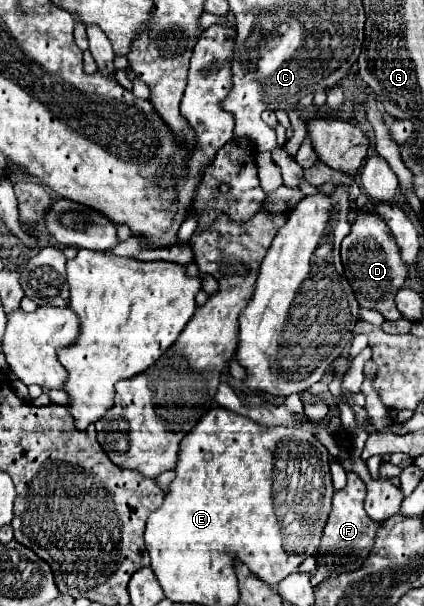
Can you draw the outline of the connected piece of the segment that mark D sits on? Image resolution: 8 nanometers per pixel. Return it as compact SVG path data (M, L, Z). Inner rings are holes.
M355 206L355 222L351 224L351 232L343 238L341 260L359 306L373 308L381 312L387 320L399 320L401 314L397 314L393 298L407 278L407 266L401 260L399 248L389 232L389 226L381 216L363 212Z

